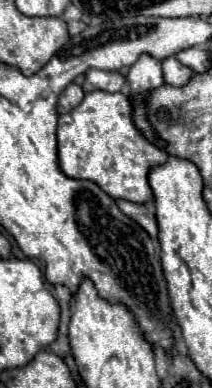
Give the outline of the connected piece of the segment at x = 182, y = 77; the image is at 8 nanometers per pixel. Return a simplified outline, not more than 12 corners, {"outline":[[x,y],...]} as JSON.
{"outline":[[175,57],[163,61],[165,83],[183,87],[195,75]]}

